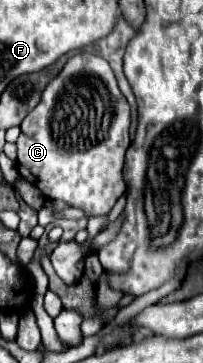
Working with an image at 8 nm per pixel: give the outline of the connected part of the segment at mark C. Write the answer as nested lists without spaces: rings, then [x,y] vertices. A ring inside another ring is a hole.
[[[76,54],[50,80],[38,106],[20,124],[18,172],[50,200],[66,200],[90,216],[108,214],[124,194],[124,154],[130,146],[130,106],[118,90],[110,64],[98,54]],[[56,112],[56,138],[54,138]]]

